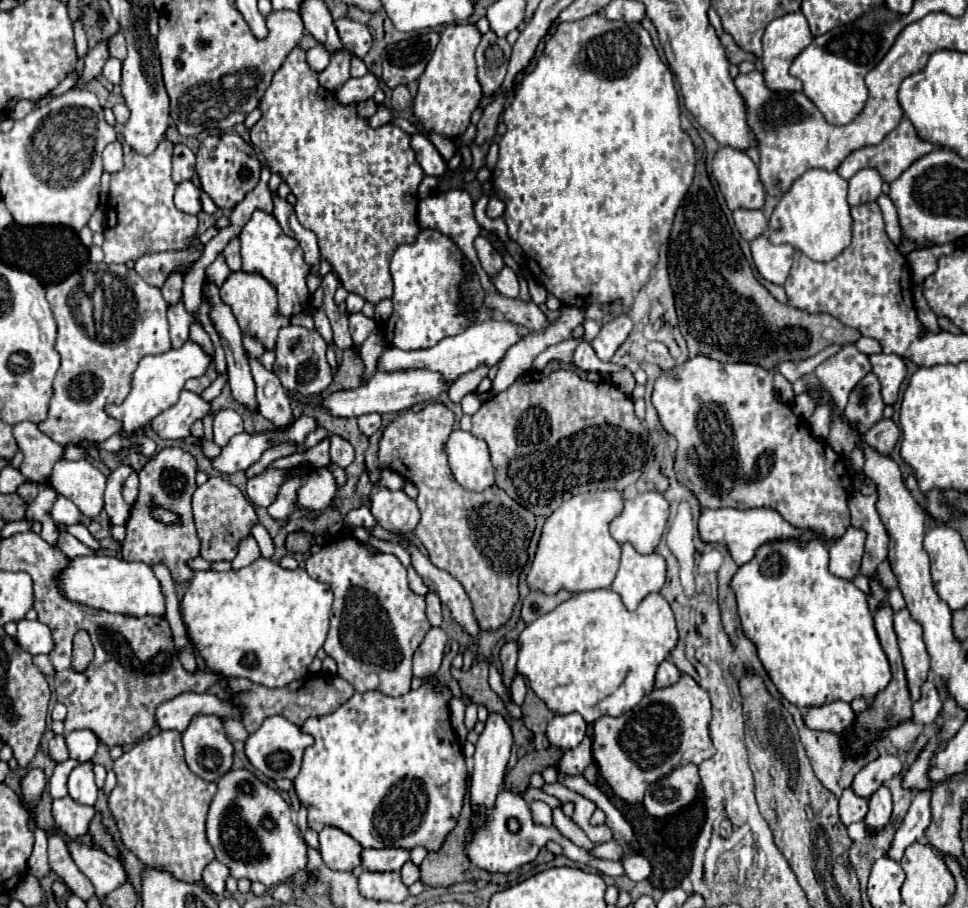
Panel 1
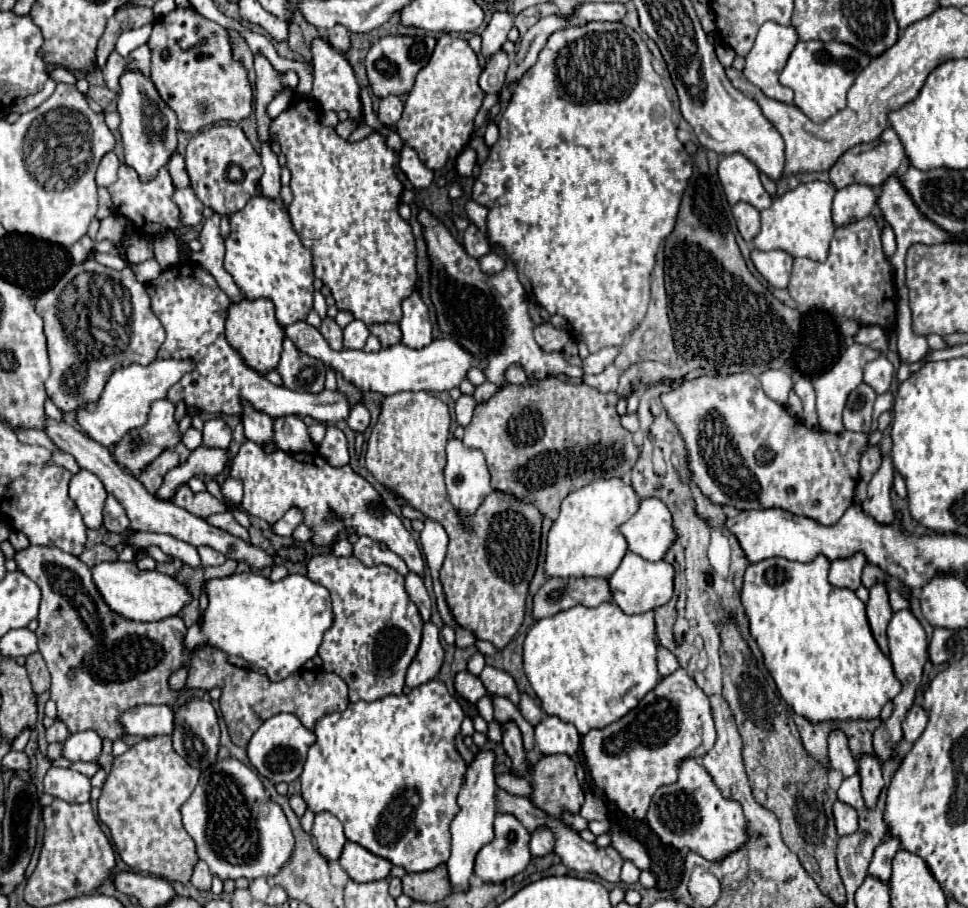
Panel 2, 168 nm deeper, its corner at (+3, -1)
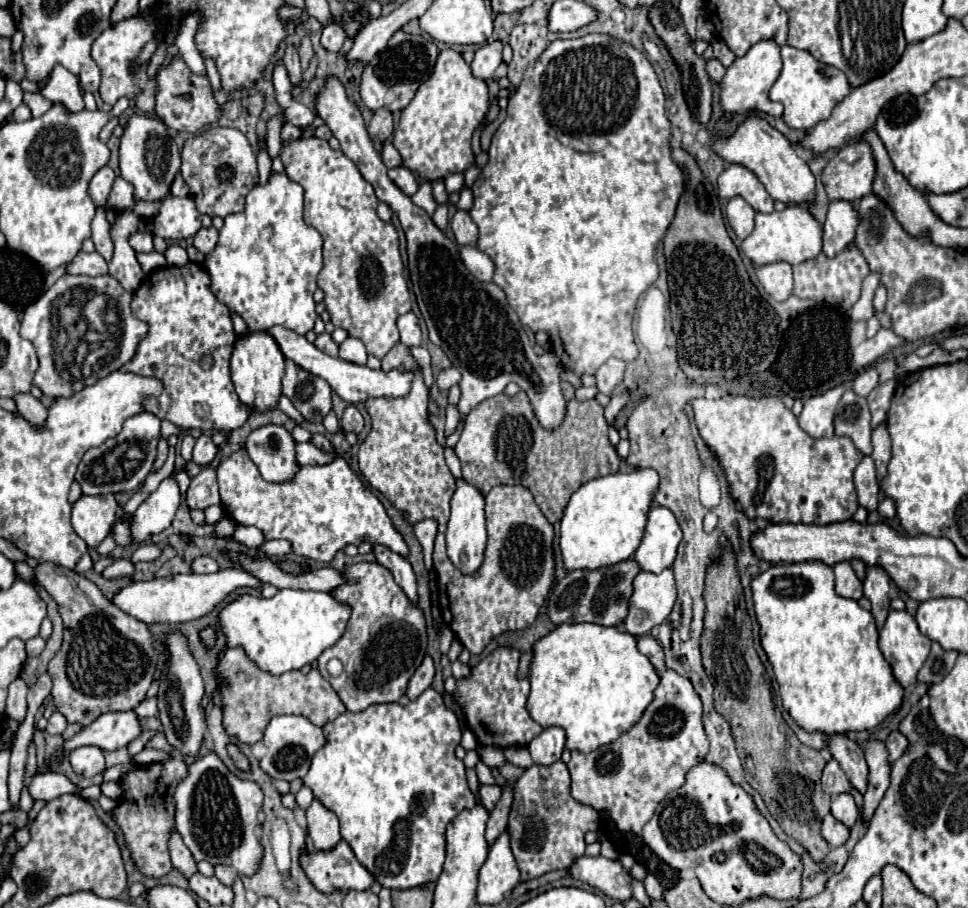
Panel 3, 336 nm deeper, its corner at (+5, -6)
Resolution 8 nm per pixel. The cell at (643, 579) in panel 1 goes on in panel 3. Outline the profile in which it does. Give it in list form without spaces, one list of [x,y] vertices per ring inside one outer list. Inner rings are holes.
[[[664,569],[662,573],[646,573],[640,571],[632,581],[632,595],[628,599],[628,615],[624,619],[624,627],[632,635],[642,635],[648,629],[664,623],[672,611],[672,605],[676,601],[676,583],[672,569]]]

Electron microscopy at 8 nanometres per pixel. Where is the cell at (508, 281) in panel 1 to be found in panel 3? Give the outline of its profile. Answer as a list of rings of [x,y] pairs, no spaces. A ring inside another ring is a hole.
[[[462,247],[460,249],[460,255],[462,255],[464,265],[470,269],[470,273],[478,281],[492,281],[496,267],[494,267],[492,259],[486,253],[478,251],[476,247]]]

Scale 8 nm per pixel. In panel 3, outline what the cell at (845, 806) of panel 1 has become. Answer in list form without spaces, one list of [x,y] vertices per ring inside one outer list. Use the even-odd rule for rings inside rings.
[[[828,815],[822,821],[822,837],[830,843],[830,847],[840,847],[848,841],[850,829],[844,823],[840,823],[838,819],[834,819],[832,815]]]

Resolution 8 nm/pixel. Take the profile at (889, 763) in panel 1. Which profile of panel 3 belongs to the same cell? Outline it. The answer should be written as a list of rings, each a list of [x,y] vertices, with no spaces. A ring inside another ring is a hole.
[[[840,793],[832,797],[832,815],[842,821],[844,825],[852,827],[858,817],[858,807],[854,803],[854,797],[850,793]]]

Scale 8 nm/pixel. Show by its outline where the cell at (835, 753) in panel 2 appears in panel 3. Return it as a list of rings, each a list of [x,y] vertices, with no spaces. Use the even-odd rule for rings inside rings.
[[[828,759],[826,767],[824,767],[824,775],[822,775],[822,789],[828,795],[838,795],[838,793],[846,793],[852,789],[846,773],[840,769],[840,763],[836,759]]]

